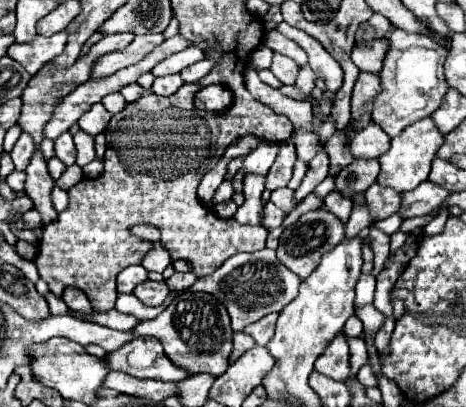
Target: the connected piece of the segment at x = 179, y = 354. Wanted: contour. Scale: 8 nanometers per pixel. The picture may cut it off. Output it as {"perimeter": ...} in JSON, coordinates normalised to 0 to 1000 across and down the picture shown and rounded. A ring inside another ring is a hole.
{"perimeter":[[[391,717],[382,722],[348,771],[339,771],[326,786],[305,786],[292,806],[279,816],[300,826],[330,826],[348,840],[356,875],[373,885],[373,894],[391,894],[391,904],[408,904],[408,914],[429,919],[446,914],[455,924],[472,924],[489,904],[489,875],[494,875],[494,835],[498,835],[498,806],[494,806],[494,776],[485,757],[451,722],[442,717]]]}

